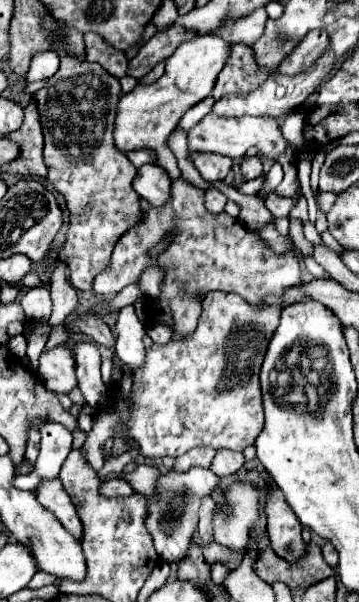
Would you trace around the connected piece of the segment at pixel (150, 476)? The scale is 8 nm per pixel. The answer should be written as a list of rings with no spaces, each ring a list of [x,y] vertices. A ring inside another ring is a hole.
[[[137,465],[133,471],[129,473],[117,473],[117,478],[127,481],[135,493],[143,493],[143,495],[151,495],[155,493],[155,481],[159,477],[159,469],[157,467],[151,467],[151,465]],[[125,477],[131,477],[131,479],[125,479]]]

